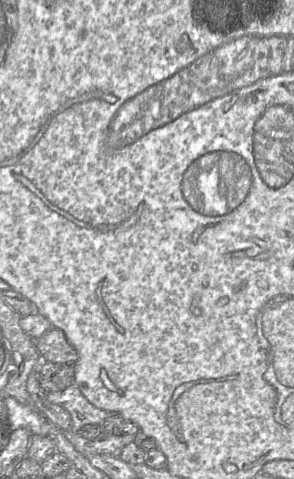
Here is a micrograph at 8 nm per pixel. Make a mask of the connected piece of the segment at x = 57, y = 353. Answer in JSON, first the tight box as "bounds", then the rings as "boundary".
{"bounds":[36,327,78,364],"boundary":[[[52,327],[37,339],[36,347],[41,361],[75,364],[78,359],[78,353],[67,340],[65,333],[56,327]]]}

